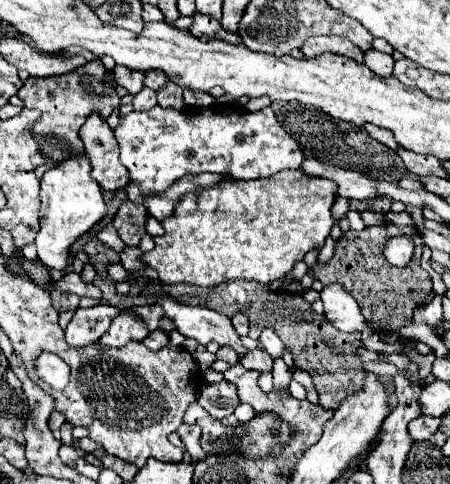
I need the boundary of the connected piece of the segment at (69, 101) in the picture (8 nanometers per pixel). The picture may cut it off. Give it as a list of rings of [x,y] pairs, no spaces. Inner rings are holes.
[[[96,59],[96,63],[84,65],[68,75],[54,75],[46,79],[28,79],[18,91],[26,109],[38,109],[42,115],[34,125],[34,139],[54,163],[68,159],[70,155],[82,153],[82,139],[78,135],[86,117],[98,111],[104,119],[120,107],[120,97],[116,95],[116,83],[108,77],[108,69]]]

